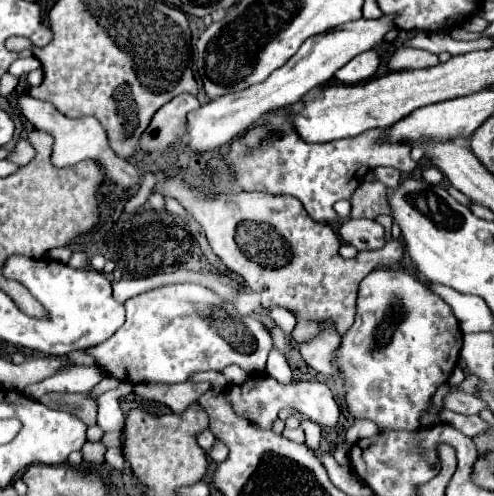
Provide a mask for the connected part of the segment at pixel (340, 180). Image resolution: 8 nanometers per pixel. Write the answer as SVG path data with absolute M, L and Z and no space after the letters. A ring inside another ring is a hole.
M273 112L267 116L267 124L261 128L251 128L247 130L241 138L231 142L227 160L231 164L231 170L235 172L235 184L245 190L245 192L265 192L265 194L289 194L301 200L305 206L307 214L321 222L321 224L341 224L347 218L341 218L335 210L333 204L337 200L349 200L355 188L361 184L359 176L365 176L369 170L377 166L391 166L397 168L403 174L409 174L417 168L417 164L411 160L411 144L377 144L375 140L385 132L387 128L381 130L367 130L355 138L345 138L345 140L335 140L335 142L323 142L323 144L309 144L303 142L291 128L289 124L289 114L285 112Z

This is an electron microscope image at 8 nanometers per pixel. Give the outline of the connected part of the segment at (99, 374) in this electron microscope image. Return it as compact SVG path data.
M70 365L68 369L58 371L55 375L41 382L29 385L23 391L30 399L39 400L50 392L66 392L79 394L89 392L97 382L101 382L105 374L95 365Z

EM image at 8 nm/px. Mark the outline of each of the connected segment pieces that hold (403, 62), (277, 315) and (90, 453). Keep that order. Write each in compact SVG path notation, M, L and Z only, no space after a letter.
M401 48L397 50L391 60L389 66L391 70L403 70L403 68L428 68L440 63L436 54L425 50L411 50L411 48Z
M275 307L270 311L270 317L275 322L276 326L279 327L285 334L290 334L295 325L295 317L284 308Z
M86 441L81 448L83 460L87 464L101 464L104 462L104 454L106 447L101 441L89 442Z

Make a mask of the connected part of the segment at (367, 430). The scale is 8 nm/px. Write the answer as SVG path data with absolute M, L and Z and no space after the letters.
M357 420L347 432L345 432L345 442L349 444L355 444L359 438L369 438L369 436L375 436L379 434L379 426L375 426L375 422L371 420Z

